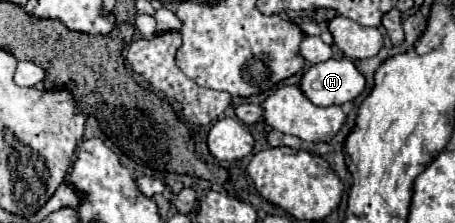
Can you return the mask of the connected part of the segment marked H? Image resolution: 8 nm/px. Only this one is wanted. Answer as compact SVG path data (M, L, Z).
M326 60L310 66L300 82L302 92L316 106L344 104L358 98L366 88L366 78L352 60Z

